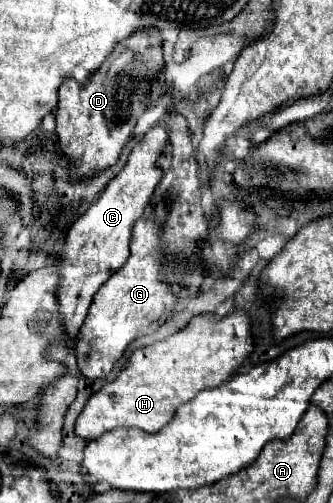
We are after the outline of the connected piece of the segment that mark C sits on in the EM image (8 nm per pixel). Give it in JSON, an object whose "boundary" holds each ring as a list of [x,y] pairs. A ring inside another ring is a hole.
{"boundary":[[[157,123],[155,127],[151,127],[143,135],[143,139],[137,141],[133,151],[129,153],[127,163],[109,181],[99,201],[93,203],[69,227],[67,245],[61,251],[63,273],[61,273],[61,283],[59,283],[59,303],[61,303],[59,309],[61,309],[63,321],[67,323],[69,337],[75,337],[75,333],[79,333],[83,319],[87,317],[89,305],[93,301],[93,295],[99,291],[99,287],[111,277],[111,273],[121,269],[121,265],[127,261],[135,221],[143,217],[145,209],[151,205],[155,187],[163,179],[163,169],[157,165],[157,161],[165,153],[167,141],[169,141],[167,125]]]}

